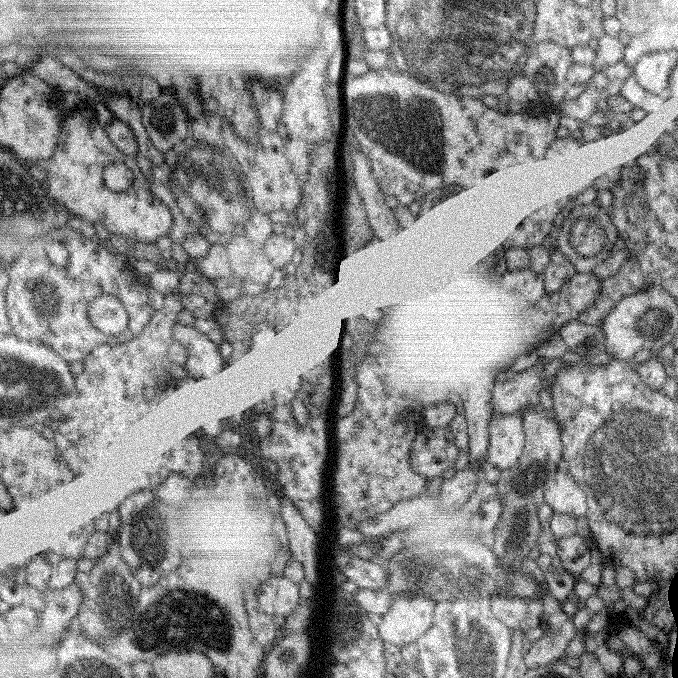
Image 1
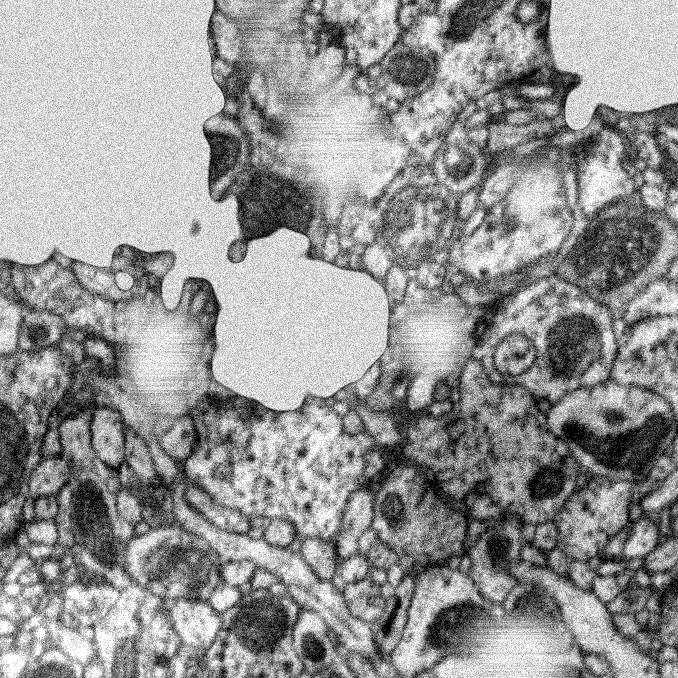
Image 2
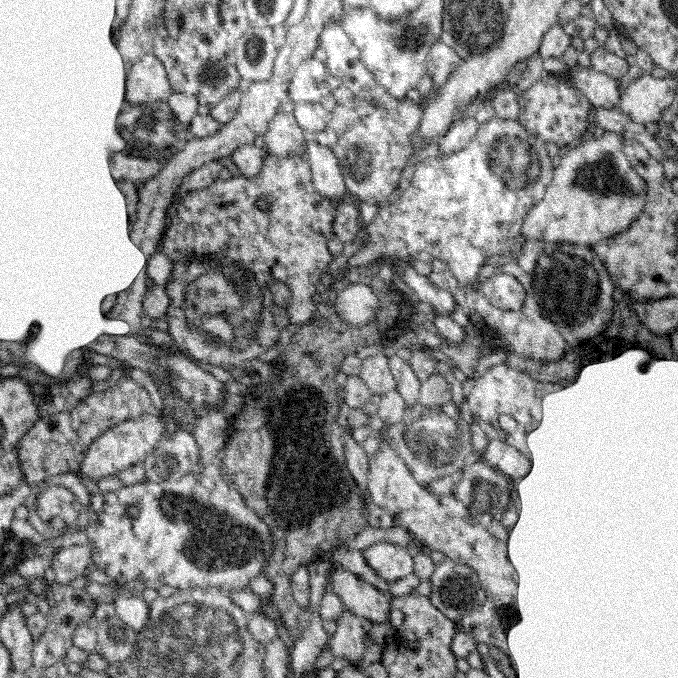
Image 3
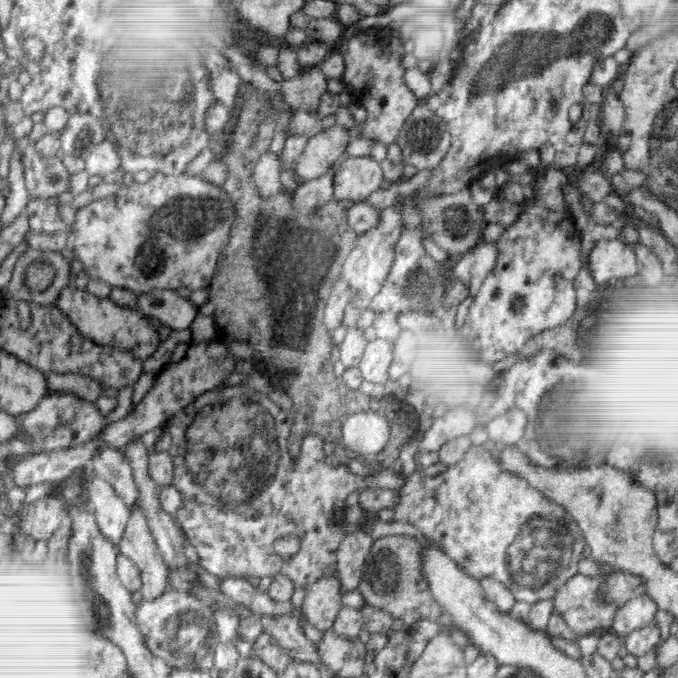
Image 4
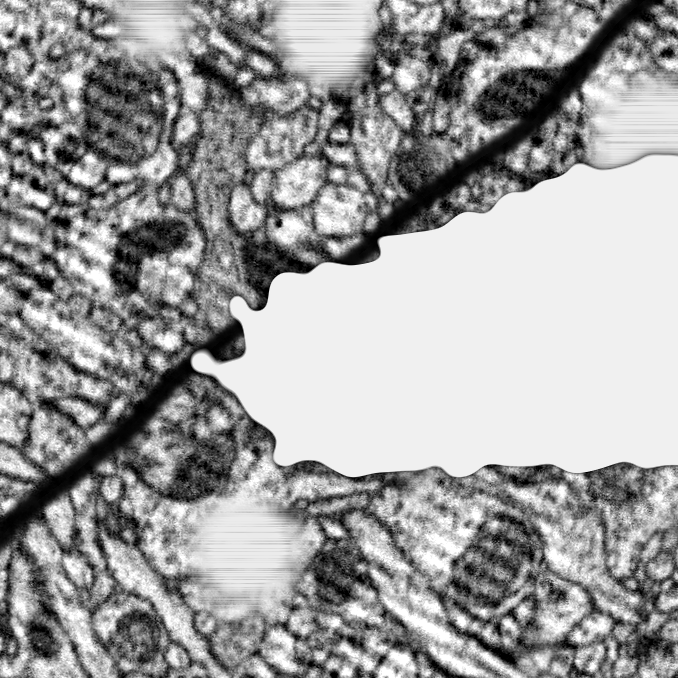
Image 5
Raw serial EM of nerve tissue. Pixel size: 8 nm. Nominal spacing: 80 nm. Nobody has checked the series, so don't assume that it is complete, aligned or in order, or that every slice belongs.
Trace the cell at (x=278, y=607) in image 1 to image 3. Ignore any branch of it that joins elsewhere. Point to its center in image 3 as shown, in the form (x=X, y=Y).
(x=311, y=84)

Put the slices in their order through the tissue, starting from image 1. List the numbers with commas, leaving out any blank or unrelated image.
1, 2, 3, 4, 5

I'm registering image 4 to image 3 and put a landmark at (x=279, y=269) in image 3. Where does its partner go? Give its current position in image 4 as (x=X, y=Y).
(x=293, y=479)

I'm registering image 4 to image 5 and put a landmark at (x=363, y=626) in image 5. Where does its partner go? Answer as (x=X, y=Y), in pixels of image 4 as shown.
(x=409, y=618)

